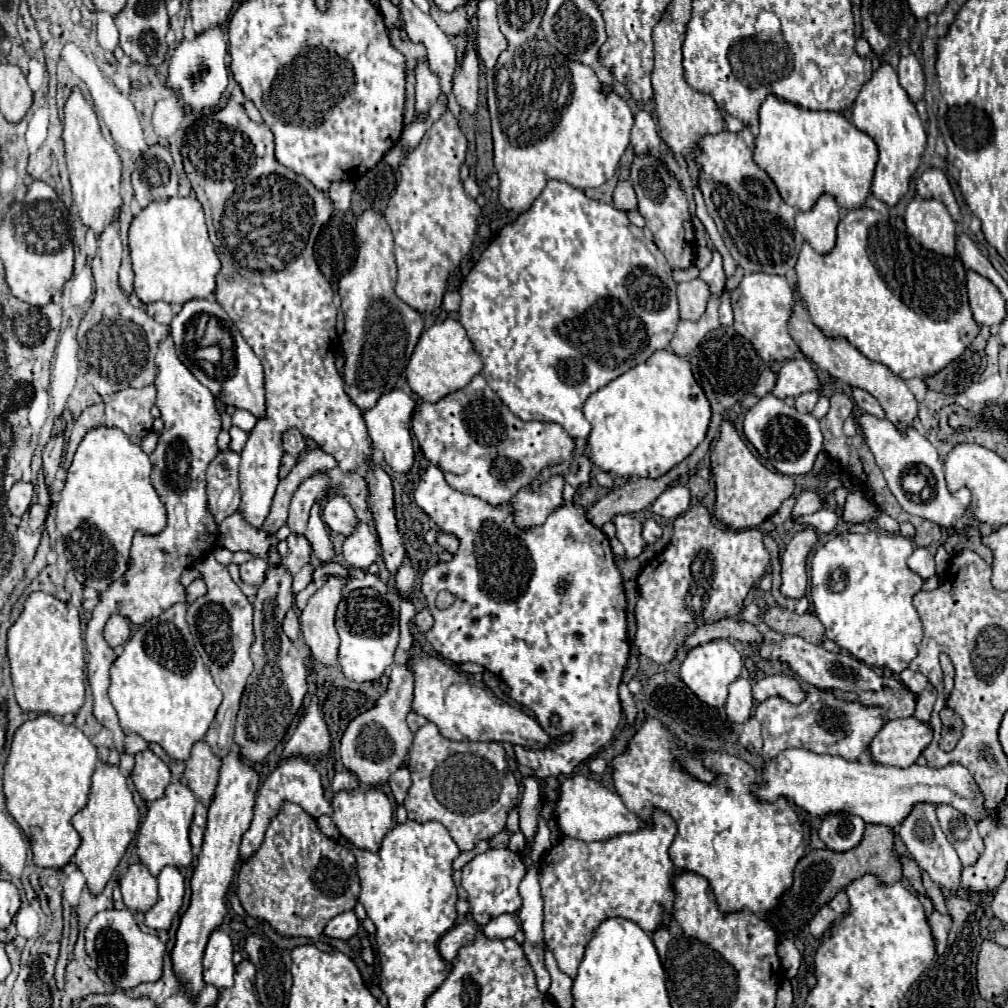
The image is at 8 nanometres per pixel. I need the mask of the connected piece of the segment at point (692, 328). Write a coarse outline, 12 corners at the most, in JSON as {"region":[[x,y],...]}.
{"region":[[712,294],[700,320],[680,320],[670,348],[678,356],[694,352],[720,326],[720,294]]}

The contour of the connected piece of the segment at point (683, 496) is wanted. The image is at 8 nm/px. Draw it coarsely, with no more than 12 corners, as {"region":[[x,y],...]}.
{"region":[[686,486],[666,488],[652,504],[652,512],[678,518],[690,508]]}

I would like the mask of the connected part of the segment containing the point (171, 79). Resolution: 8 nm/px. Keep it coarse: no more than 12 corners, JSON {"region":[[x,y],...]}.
{"region":[[180,40],[166,88],[186,114],[216,108],[228,86],[226,40]]}

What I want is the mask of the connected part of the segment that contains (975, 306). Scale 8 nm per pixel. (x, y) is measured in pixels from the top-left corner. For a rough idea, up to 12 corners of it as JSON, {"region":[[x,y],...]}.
{"region":[[968,272],[968,300],[980,326],[1004,322],[1004,296]]}

